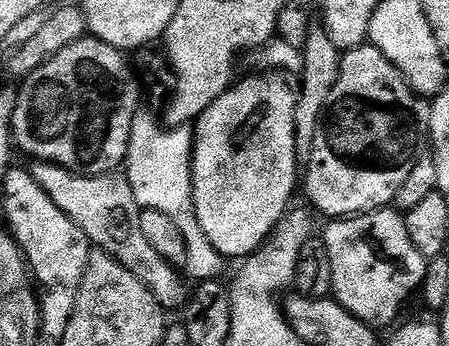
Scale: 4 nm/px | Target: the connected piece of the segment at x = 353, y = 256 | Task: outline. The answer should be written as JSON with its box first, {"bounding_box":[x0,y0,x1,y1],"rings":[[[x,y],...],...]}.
{"bounding_box":[321,209,429,328],"rings":[[[380,209],[350,217],[335,217],[328,223],[331,224],[324,231],[322,228],[321,238],[325,241],[325,249],[329,249],[333,269],[331,295],[353,317],[371,328],[390,328],[400,318],[398,315],[407,298],[422,288],[429,262],[417,253],[417,245],[413,245],[409,238],[406,218],[394,209]]]}

